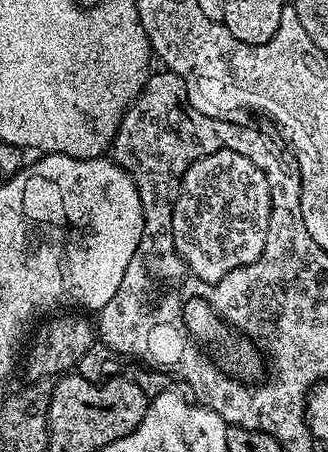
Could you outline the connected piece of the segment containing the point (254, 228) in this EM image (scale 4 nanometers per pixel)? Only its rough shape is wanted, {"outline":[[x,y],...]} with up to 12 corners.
{"outline":[[219,149],[183,174],[175,251],[214,284],[258,260],[268,178]]}

